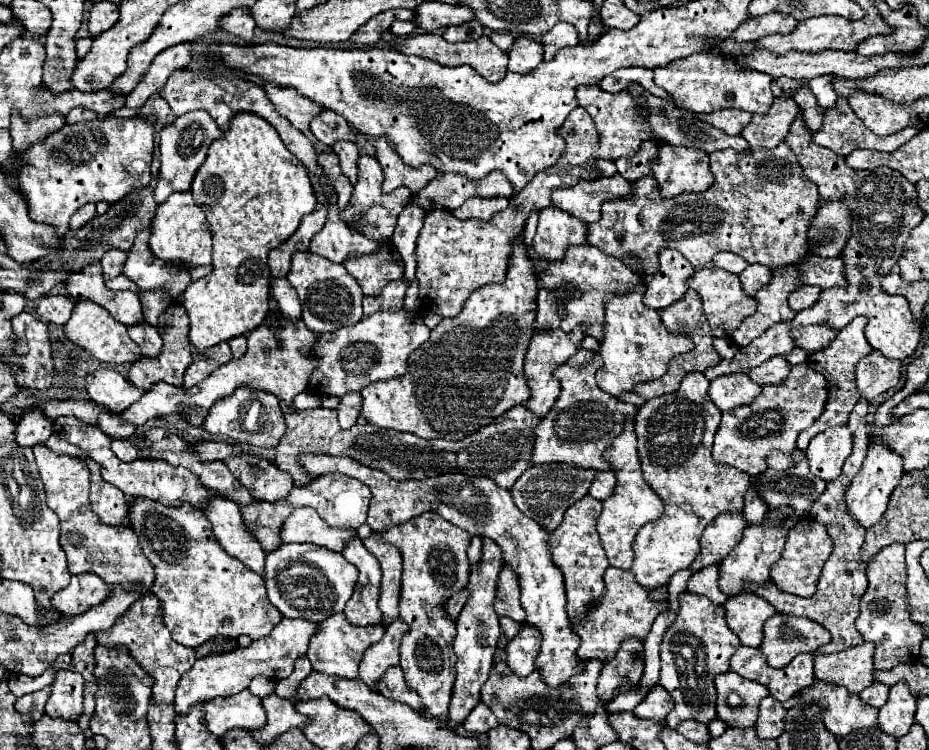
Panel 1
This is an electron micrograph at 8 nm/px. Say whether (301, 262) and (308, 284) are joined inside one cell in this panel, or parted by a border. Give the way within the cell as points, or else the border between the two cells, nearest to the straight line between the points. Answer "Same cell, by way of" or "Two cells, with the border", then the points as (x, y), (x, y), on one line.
Same cell, by way of (306, 268)

